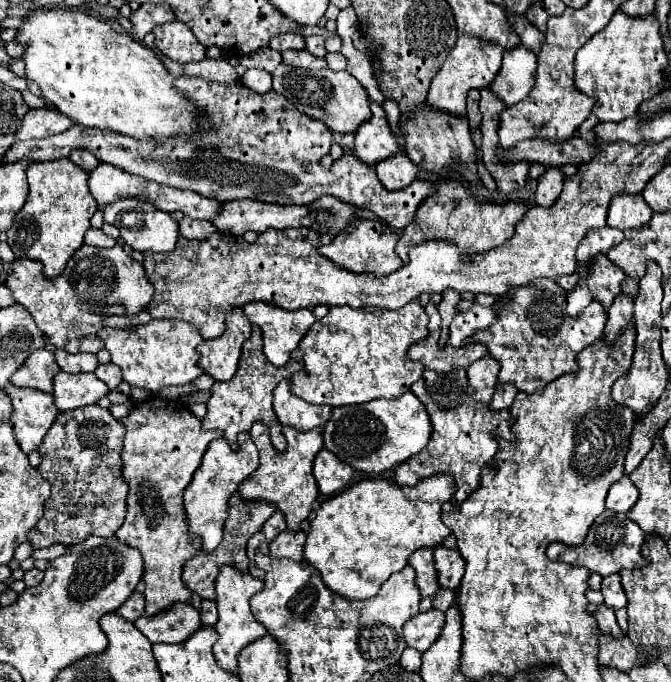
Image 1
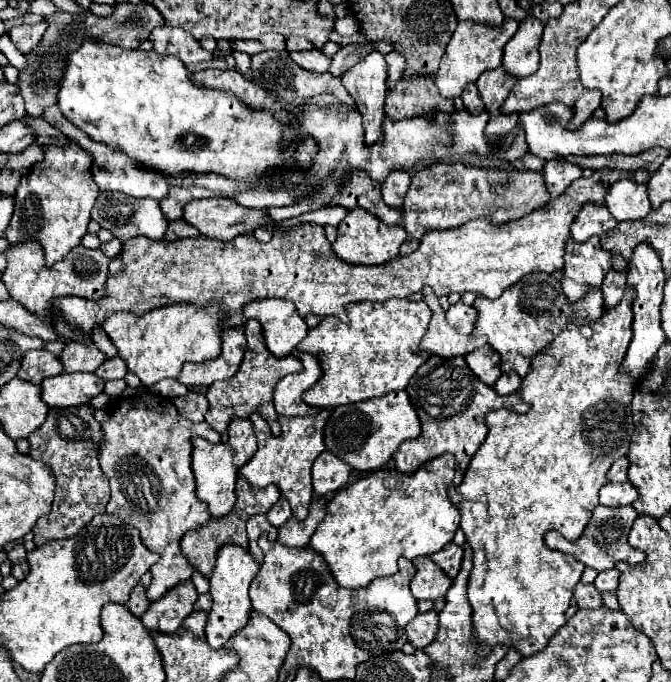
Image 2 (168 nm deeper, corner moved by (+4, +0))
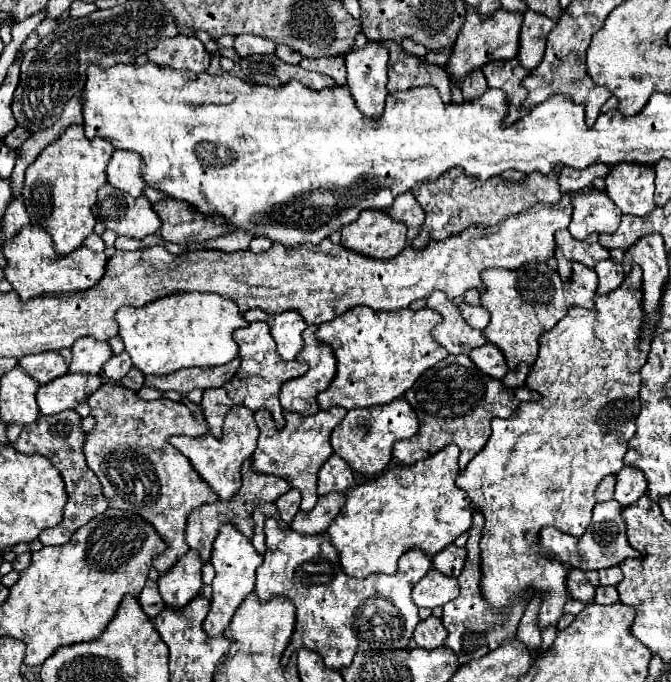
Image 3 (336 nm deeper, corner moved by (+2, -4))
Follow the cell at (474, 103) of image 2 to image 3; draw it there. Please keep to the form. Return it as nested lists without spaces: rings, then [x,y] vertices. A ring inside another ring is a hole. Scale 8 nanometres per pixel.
[[[481,70],[469,72],[469,74],[463,78],[461,90],[463,90],[463,98],[465,98],[465,100],[479,98],[479,96],[487,90],[487,80],[485,80],[483,72],[481,72]]]

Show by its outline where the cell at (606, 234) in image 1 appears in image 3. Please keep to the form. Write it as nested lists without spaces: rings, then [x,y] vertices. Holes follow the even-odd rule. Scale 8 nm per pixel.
[[[599,190],[573,192],[573,216],[569,232],[577,240],[585,240],[589,234],[613,234],[619,228],[621,210],[617,204]]]

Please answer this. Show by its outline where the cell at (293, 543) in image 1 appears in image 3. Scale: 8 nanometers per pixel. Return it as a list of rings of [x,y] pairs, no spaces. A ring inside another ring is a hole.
[[[337,492],[337,494],[327,494],[327,496],[319,496],[319,502],[313,510],[303,512],[299,510],[295,520],[293,520],[293,530],[301,532],[301,534],[319,534],[319,532],[327,532],[329,524],[333,522],[333,518],[341,512],[343,504],[345,504],[345,494]]]

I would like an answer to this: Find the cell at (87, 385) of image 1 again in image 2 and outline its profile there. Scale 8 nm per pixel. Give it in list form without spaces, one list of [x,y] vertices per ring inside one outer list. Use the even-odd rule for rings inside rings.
[[[89,372],[79,374],[59,374],[45,378],[41,384],[41,398],[51,408],[67,408],[67,406],[81,406],[89,404],[91,398],[103,392],[105,382],[99,376]]]

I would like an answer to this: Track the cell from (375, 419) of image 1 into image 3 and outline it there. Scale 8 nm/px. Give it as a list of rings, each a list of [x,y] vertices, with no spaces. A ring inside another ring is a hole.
[[[397,398],[385,406],[373,406],[363,410],[349,410],[343,422],[331,434],[331,446],[337,456],[341,456],[355,472],[361,474],[381,474],[389,460],[395,440],[405,440],[417,434],[419,422],[405,398]]]

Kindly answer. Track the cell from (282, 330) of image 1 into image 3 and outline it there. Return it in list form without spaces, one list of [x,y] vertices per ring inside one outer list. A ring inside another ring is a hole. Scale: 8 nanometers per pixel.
[[[247,310],[245,320],[247,322],[261,320],[269,324],[271,336],[277,342],[277,352],[283,356],[283,360],[293,360],[303,348],[301,334],[307,328],[307,324],[295,310],[287,310],[281,314],[265,314],[261,310]]]

